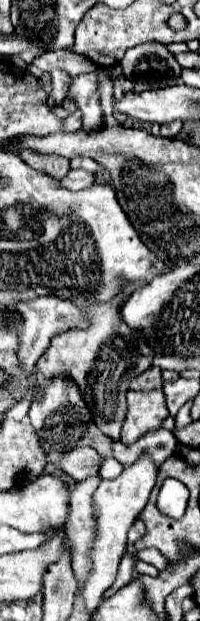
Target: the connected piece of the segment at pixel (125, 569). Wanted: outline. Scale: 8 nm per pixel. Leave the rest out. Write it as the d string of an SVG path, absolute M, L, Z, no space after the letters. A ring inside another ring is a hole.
M124 553L122 561L120 561L120 569L118 569L118 575L116 575L116 581L114 585L104 593L104 597L112 597L120 587L124 587L126 583L130 583L134 579L134 557L130 553Z

